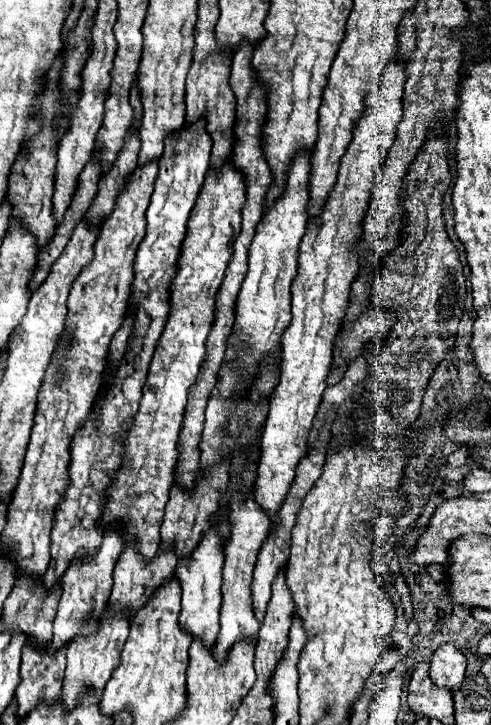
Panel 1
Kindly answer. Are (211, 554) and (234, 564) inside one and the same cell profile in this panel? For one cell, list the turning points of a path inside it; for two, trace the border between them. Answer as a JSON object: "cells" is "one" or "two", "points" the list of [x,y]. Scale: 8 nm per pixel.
{"cells":"two","points":[[216,642],[220,630],[220,609],[222,604],[221,586],[223,583],[222,573],[225,561],[225,544]]}

